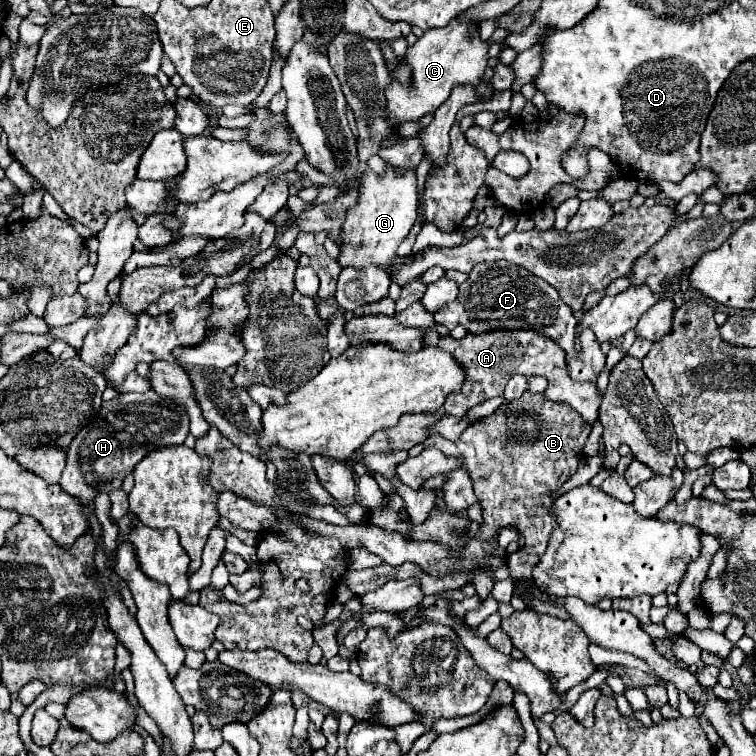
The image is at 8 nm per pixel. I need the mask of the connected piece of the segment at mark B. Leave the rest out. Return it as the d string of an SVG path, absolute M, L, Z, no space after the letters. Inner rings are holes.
M523 392L519 400L501 406L493 416L469 426L457 440L433 434L425 442L425 448L437 448L447 456L465 460L465 468L473 478L475 496L483 508L483 522L475 538L481 540L489 556L507 562L516 582L521 578L531 580L533 566L547 548L549 534L555 528L555 518L549 514L553 504L551 492L575 474L589 432L591 426L567 404L551 402L541 394ZM505 526L519 528L525 540L525 548L511 556L503 548L491 546L491 540Z

